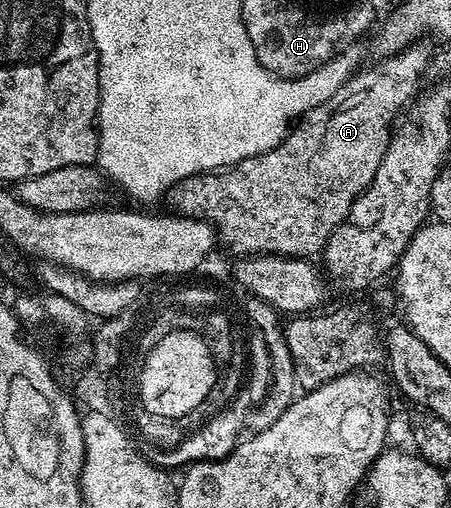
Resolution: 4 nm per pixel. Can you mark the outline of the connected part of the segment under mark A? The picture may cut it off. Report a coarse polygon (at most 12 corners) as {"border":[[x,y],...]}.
{"border":[[428,41],[276,148],[170,189],[237,256],[310,260],[419,93]]}

